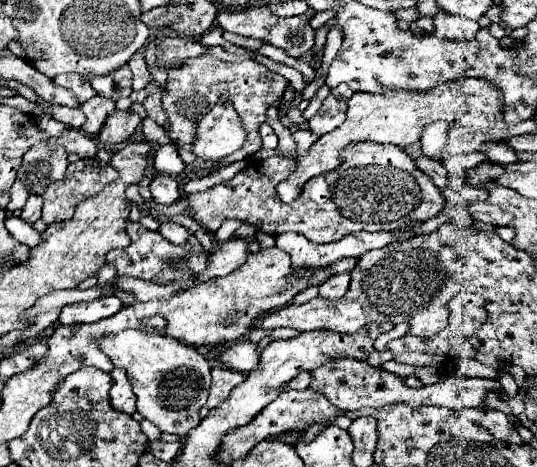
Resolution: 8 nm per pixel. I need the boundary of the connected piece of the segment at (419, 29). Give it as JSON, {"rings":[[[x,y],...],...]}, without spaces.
{"rings":[[[425,16],[413,21],[410,30],[415,34],[431,34],[434,31],[433,18]]]}

